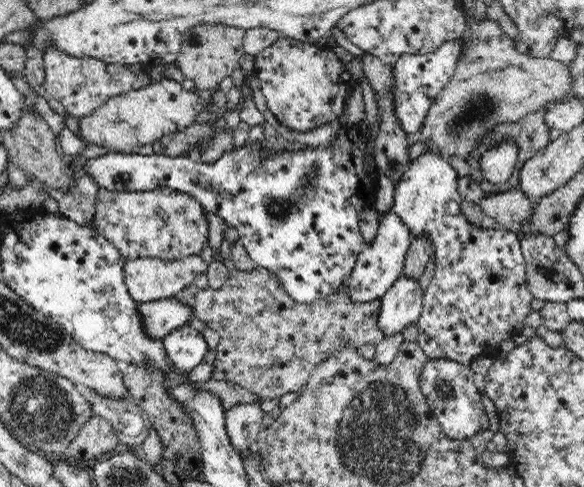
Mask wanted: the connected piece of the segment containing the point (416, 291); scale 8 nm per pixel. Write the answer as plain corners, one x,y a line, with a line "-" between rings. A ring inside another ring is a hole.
402,275
381,300
378,325
383,337
402,333
405,327
419,323
424,300
419,281

